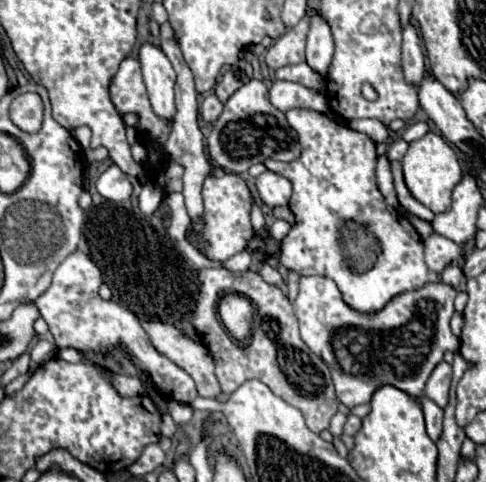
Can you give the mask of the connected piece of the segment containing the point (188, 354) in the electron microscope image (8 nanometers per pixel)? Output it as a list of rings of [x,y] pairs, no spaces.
[[[144,320],[142,326],[152,346],[192,376],[200,396],[220,396],[220,386],[214,376],[214,362],[212,356],[208,356],[206,346],[190,340],[178,326],[172,326],[168,322],[164,324],[160,320]]]

